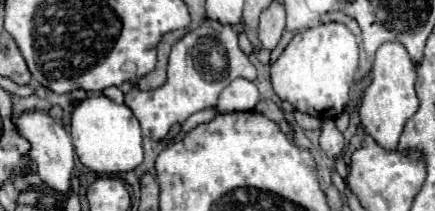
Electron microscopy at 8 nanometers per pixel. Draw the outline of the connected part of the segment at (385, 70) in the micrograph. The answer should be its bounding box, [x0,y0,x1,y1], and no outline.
[360,43,418,151]

